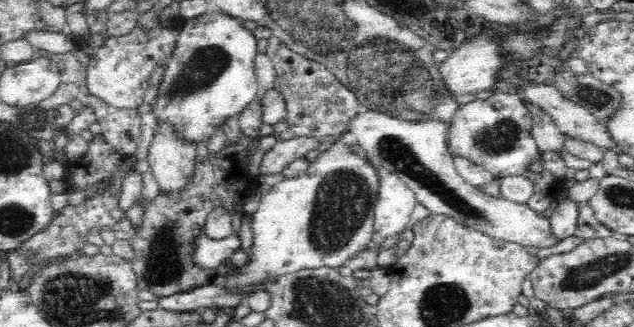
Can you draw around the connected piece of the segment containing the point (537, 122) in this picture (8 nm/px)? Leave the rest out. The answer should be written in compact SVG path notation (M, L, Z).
M525 103L532 115L532 136L542 152L563 153L567 136L555 125L550 115L547 115L536 105Z

